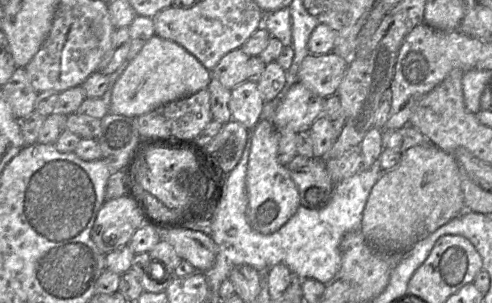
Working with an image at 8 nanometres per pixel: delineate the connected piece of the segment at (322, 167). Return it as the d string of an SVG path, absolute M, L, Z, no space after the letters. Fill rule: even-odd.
M296 155L286 167L296 184L302 206L319 210L330 202L335 183L322 158Z

